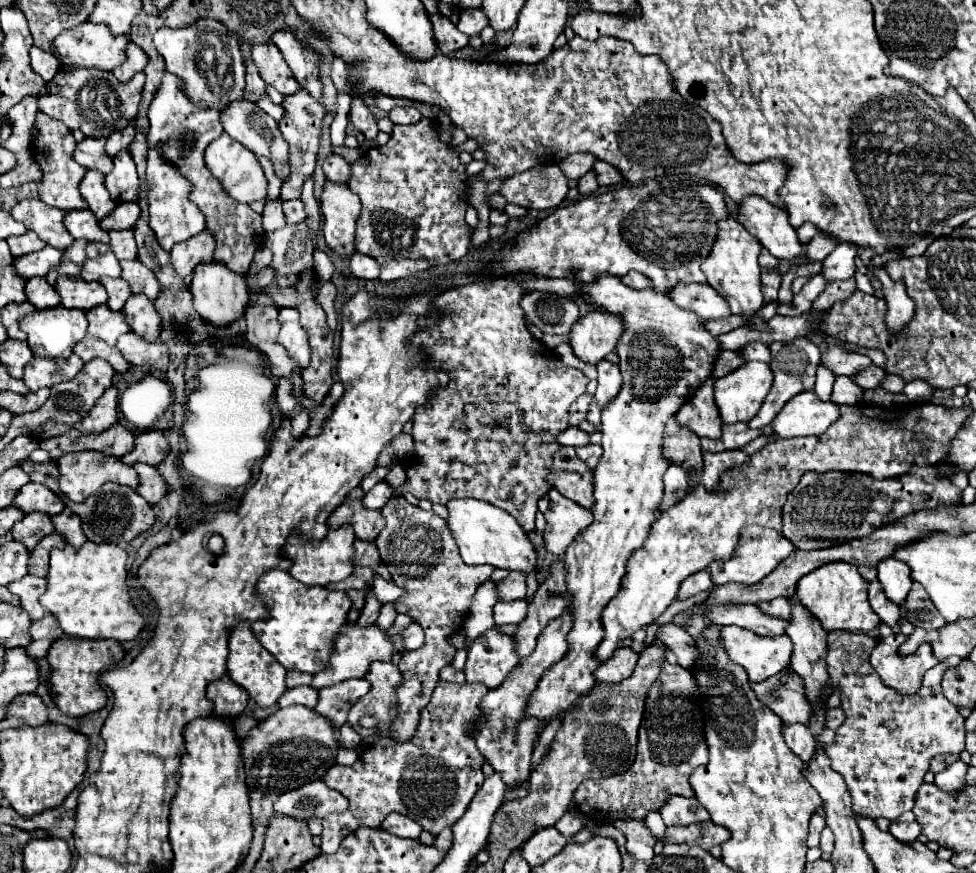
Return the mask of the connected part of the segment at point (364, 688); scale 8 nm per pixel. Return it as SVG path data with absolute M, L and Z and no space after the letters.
M345 680L337 688L323 688L315 712L331 722L333 728L341 728L347 722L349 708L367 694L371 684L367 680Z

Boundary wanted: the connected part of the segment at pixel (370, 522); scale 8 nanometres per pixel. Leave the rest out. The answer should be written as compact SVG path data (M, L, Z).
M345 500L327 520L329 530L337 530L343 524L353 526L355 536L359 540L371 542L377 538L381 528L385 526L385 520L381 520L379 510L367 510L361 500Z

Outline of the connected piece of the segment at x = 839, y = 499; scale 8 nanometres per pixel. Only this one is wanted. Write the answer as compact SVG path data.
M913 468L913 472L897 480L869 480L869 476L839 472L805 474L783 508L783 534L799 550L821 550L833 544L845 544L845 540L857 536L867 536L873 528L881 528L881 524L899 520L909 512L959 504L959 488L951 480L937 480L933 468Z

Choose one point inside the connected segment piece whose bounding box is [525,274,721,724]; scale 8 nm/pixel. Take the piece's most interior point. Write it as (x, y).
(664, 352)

